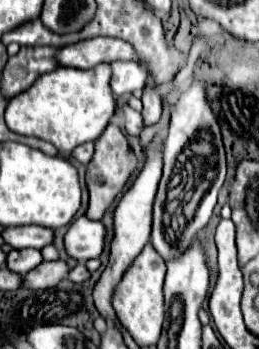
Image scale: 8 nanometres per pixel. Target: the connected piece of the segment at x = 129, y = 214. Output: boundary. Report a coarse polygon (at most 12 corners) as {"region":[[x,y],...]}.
{"region":[[157,133],[147,163],[115,207],[109,265],[95,285],[101,317],[117,325],[113,291],[151,237],[161,179]]}

